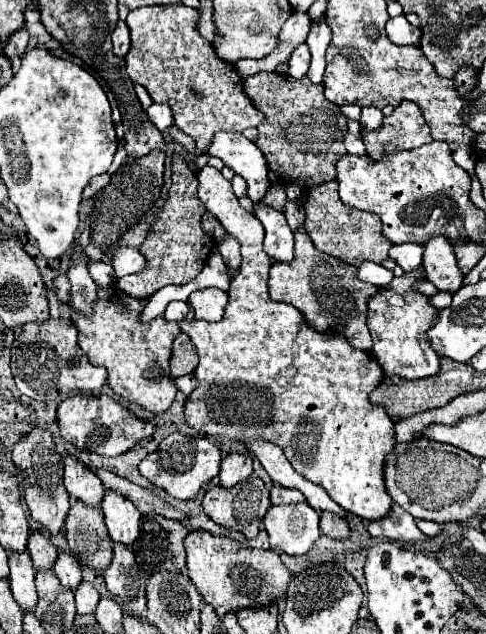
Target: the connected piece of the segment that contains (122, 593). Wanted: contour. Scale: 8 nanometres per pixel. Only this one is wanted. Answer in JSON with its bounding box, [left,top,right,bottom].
[104,544,146,618]

